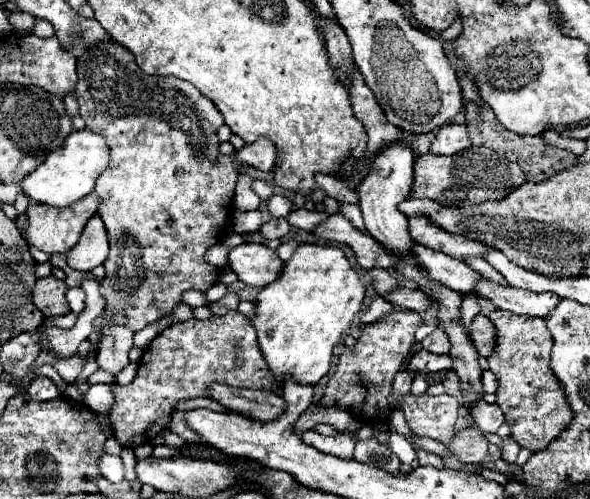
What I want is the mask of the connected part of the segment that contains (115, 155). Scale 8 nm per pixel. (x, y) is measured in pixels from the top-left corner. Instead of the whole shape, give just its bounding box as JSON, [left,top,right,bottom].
[32,40,238,384]

